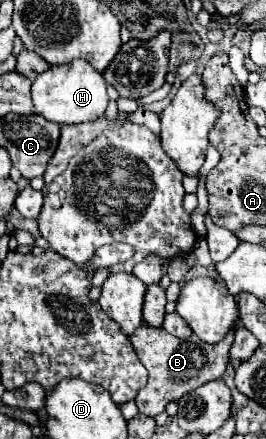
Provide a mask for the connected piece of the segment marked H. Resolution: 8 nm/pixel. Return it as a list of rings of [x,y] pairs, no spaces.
[[[78,58],[70,64],[58,64],[50,66],[48,70],[40,72],[38,78],[32,82],[32,100],[36,114],[48,118],[56,124],[80,124],[80,122],[92,122],[100,116],[104,116],[108,94],[106,94],[106,82],[100,72],[96,72],[86,60]]]

